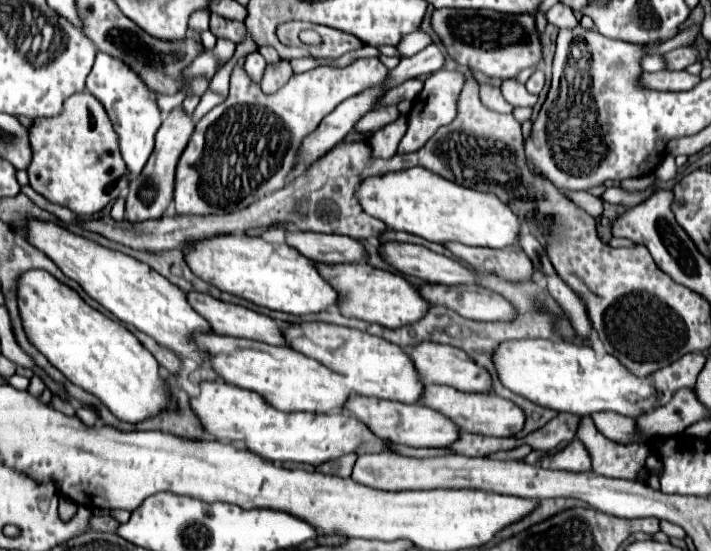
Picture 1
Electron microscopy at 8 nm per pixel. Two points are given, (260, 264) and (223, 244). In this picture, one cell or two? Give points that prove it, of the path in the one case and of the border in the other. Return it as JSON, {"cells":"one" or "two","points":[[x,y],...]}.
{"cells":"one","points":[[260,258]]}

